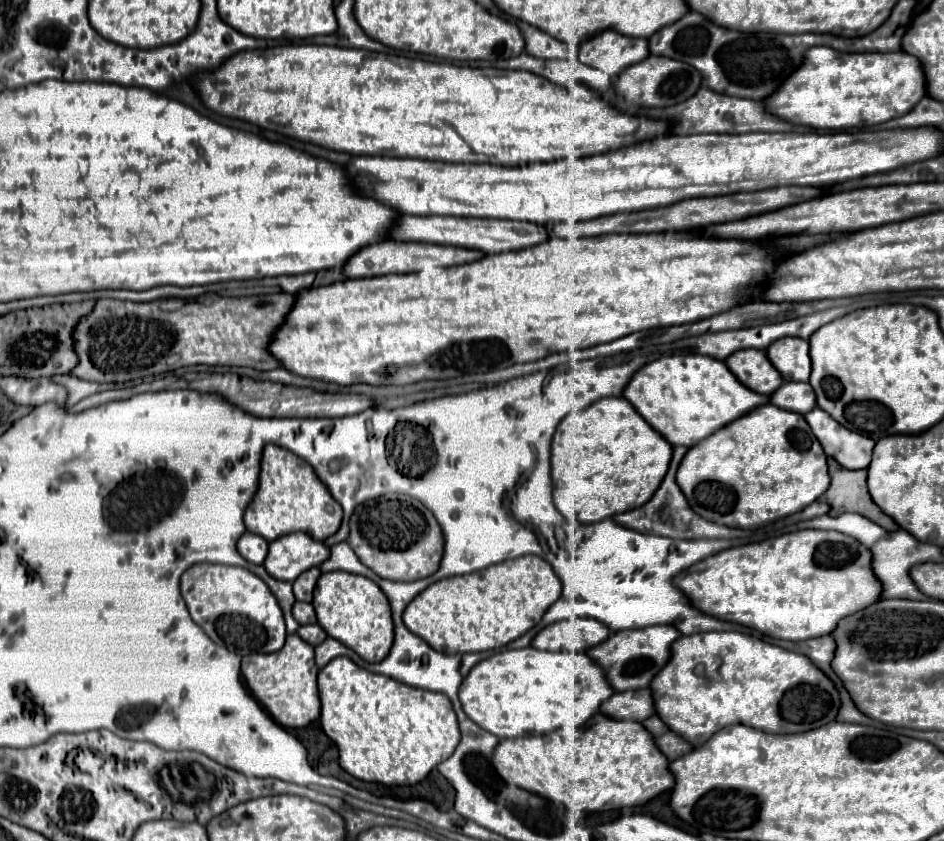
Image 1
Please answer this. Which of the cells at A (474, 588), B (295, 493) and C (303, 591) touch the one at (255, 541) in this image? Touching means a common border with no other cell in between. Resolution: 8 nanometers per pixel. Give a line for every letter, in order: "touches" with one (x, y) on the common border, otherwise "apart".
A: apart
B: touches (258, 534)
C: apart

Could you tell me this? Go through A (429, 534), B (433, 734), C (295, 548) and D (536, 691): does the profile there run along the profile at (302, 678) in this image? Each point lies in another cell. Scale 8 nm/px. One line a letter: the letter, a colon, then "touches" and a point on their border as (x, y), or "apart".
A: apart
B: touches (318, 694)
C: apart
D: apart

